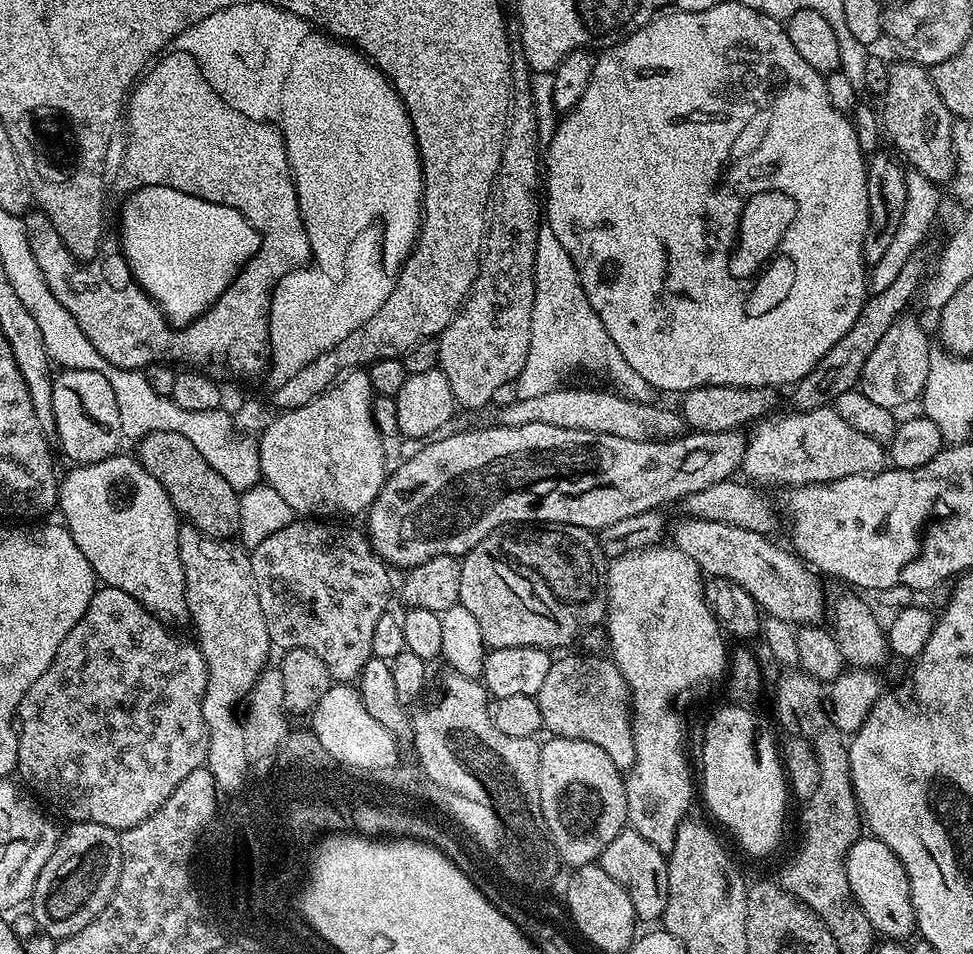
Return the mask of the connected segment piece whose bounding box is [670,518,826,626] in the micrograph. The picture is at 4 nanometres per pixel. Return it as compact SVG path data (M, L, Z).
M683 518L670 528L671 547L690 554L705 577L720 577L742 586L769 616L793 626L816 626L826 616L826 600L820 589L821 577L805 564L795 551L779 548L775 539L742 530L742 526L726 526L726 522L710 522Z

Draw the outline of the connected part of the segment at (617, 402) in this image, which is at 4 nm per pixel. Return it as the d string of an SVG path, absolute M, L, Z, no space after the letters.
M565 387L538 394L534 398L518 399L512 405L499 409L499 426L526 426L542 424L590 433L613 434L631 441L675 439L686 428L684 417L675 409L656 406L654 402L629 400L619 393L607 390L566 390Z

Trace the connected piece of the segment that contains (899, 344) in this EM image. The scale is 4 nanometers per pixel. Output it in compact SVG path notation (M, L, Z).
M908 319L896 320L894 326L882 334L882 342L878 342L858 379L858 391L866 394L870 402L893 410L900 410L903 404L908 404L911 400L921 399L926 386L926 374L930 370L928 336L922 325Z

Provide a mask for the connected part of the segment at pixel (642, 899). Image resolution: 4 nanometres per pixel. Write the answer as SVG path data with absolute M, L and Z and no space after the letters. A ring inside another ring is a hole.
M626 826L602 850L599 866L630 894L630 902L636 911L637 921L659 921L666 910L668 897L668 857L654 842L646 842L642 834L638 834L631 826Z

